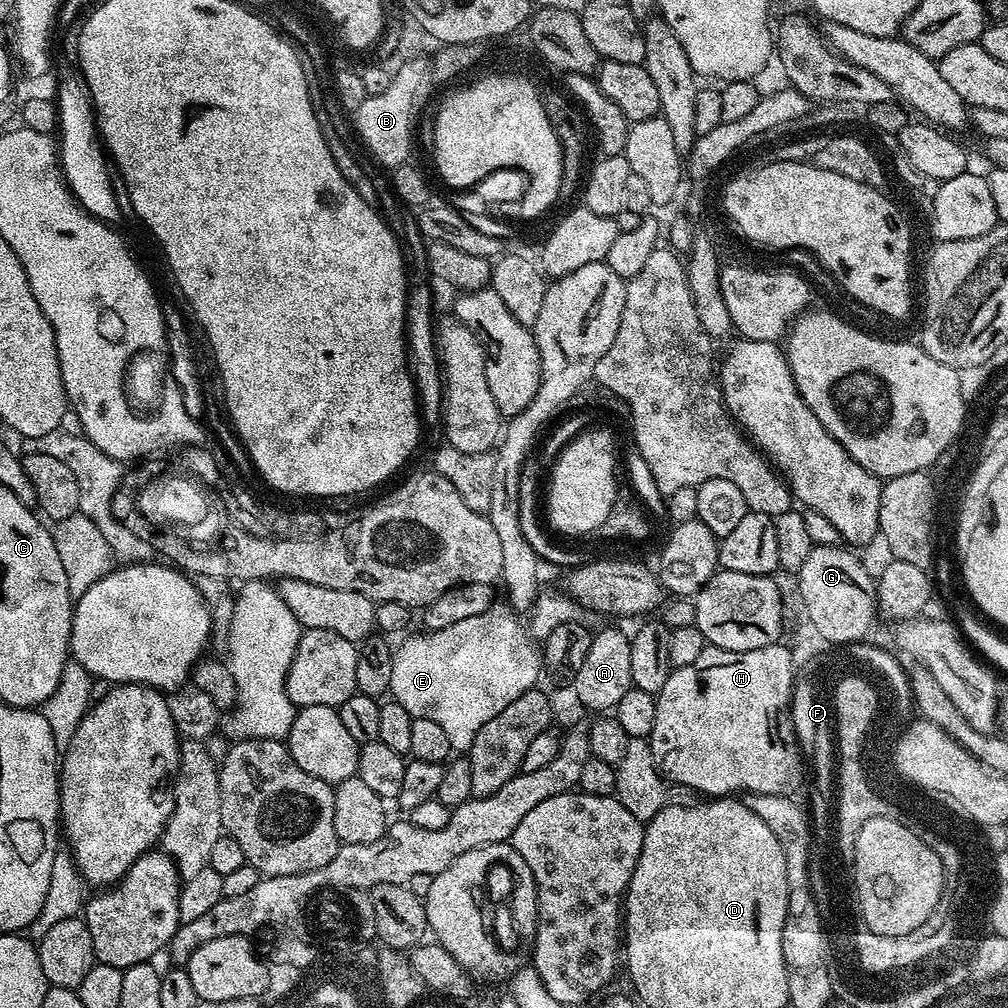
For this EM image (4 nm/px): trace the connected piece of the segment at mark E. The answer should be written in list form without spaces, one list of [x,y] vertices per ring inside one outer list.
[[[493,606],[487,612],[454,622],[437,632],[425,631],[424,636],[412,636],[395,649],[394,670],[390,674],[391,699],[398,701],[413,718],[431,718],[446,733],[446,738],[450,738],[453,753],[467,753],[478,730],[482,730],[490,718],[506,710],[518,694],[537,687],[540,672],[542,676],[542,652],[537,641],[535,644],[520,625],[521,617],[504,608]]]

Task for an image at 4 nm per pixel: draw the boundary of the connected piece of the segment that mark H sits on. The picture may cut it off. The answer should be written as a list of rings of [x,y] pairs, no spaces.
[[[777,642],[762,646],[762,650],[745,652],[705,646],[690,666],[673,668],[666,686],[655,693],[654,730],[650,737],[656,769],[665,781],[705,792],[703,795],[708,798],[728,798],[739,788],[779,796],[795,793],[804,776],[804,764],[800,761],[802,749],[792,725],[792,650],[782,645]]]

